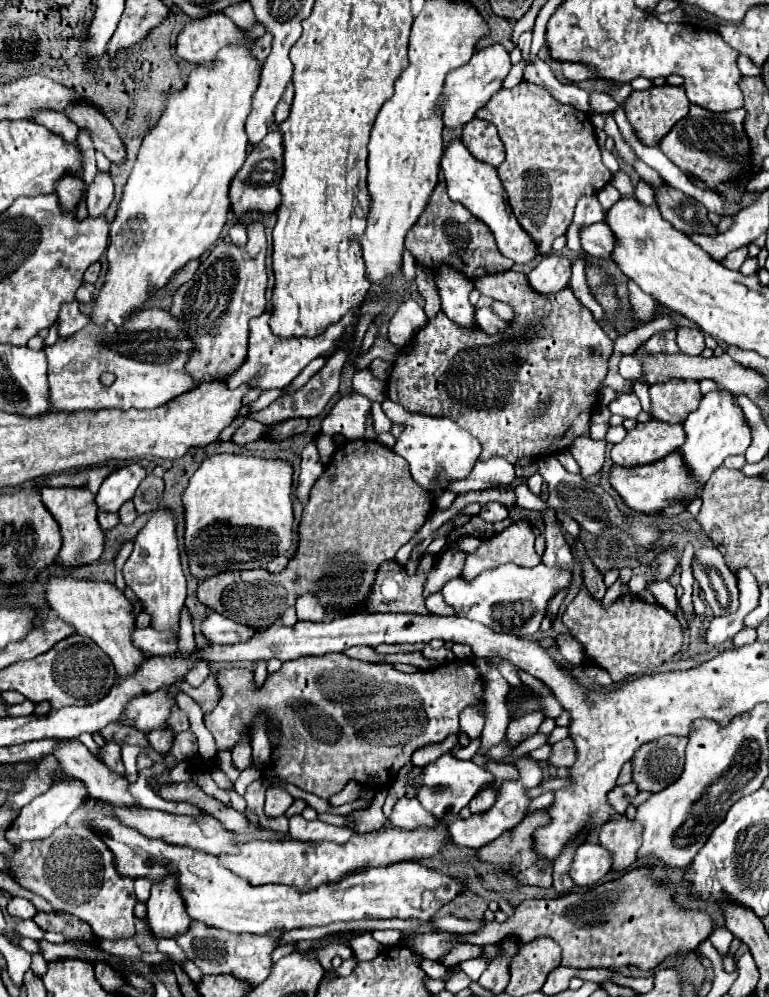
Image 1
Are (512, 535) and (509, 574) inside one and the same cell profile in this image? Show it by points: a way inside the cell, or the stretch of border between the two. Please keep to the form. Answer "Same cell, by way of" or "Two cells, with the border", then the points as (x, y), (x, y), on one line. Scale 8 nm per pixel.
Two cells, with the border (461, 575), (465, 580), (471, 581), (478, 578), (483, 572), (503, 564), (513, 563), (520, 567), (534, 568), (542, 563)

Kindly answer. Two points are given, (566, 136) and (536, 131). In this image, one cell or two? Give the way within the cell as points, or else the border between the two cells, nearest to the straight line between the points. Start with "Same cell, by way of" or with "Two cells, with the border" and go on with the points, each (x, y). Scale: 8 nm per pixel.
Same cell, by way of (551, 132)

